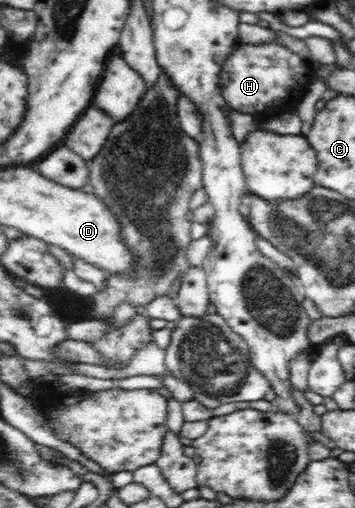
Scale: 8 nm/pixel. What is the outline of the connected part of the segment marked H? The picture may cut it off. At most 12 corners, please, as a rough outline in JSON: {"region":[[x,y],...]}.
{"region":[[238,43],[218,85],[232,110],[292,108],[314,62],[276,43]]}

